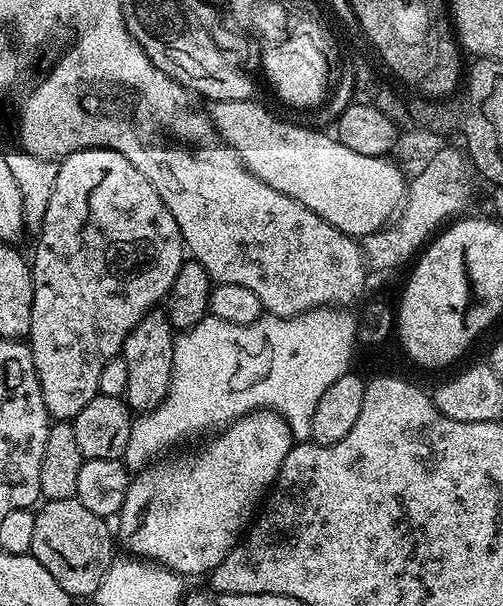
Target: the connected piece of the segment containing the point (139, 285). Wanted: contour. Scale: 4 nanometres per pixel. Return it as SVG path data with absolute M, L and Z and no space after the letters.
M84 148L64 157L58 163L55 187L51 189L51 202L47 202L47 214L43 218L41 231L36 233L35 240L37 249L34 250L33 256L31 255L33 305L27 343L35 358L35 370L39 374L39 386L43 390L43 402L50 417L57 422L69 422L79 414L79 410L83 410L83 406L87 406L87 402L91 402L99 394L97 390L99 374L103 374L103 366L107 366L111 358L121 355L121 347L125 345L129 331L168 297L171 282L175 282L175 274L179 274L182 264L187 259L187 249L175 218L171 218L171 210L167 210L163 198L159 198L155 186L147 182L144 174L126 156L110 148Z

